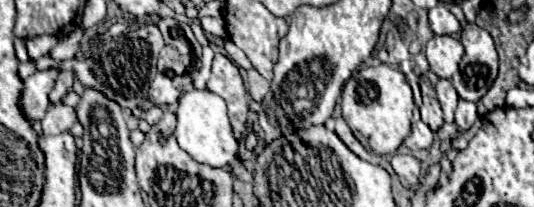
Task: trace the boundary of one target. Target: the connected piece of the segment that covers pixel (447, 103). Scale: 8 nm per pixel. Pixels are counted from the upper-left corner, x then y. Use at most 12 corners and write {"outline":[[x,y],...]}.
{"outline":[[438,80],[434,90],[444,122],[454,122],[460,100],[450,80]]}

